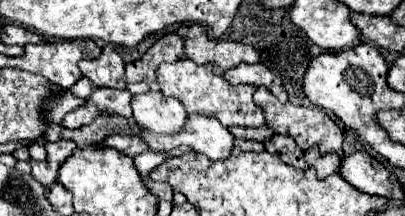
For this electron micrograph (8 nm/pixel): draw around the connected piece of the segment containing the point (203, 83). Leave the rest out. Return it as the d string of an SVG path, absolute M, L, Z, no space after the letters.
M183 58L183 60L173 62L173 64L163 62L157 68L157 82L161 86L161 92L165 96L177 98L185 106L185 110L189 114L213 116L227 128L229 126L245 126L245 128L265 126L263 108L259 108L253 102L255 86L251 86L251 84L241 84L241 86L227 84L223 80L223 76L215 74L213 70L215 70L215 64L201 64L201 66L197 66L189 58Z

